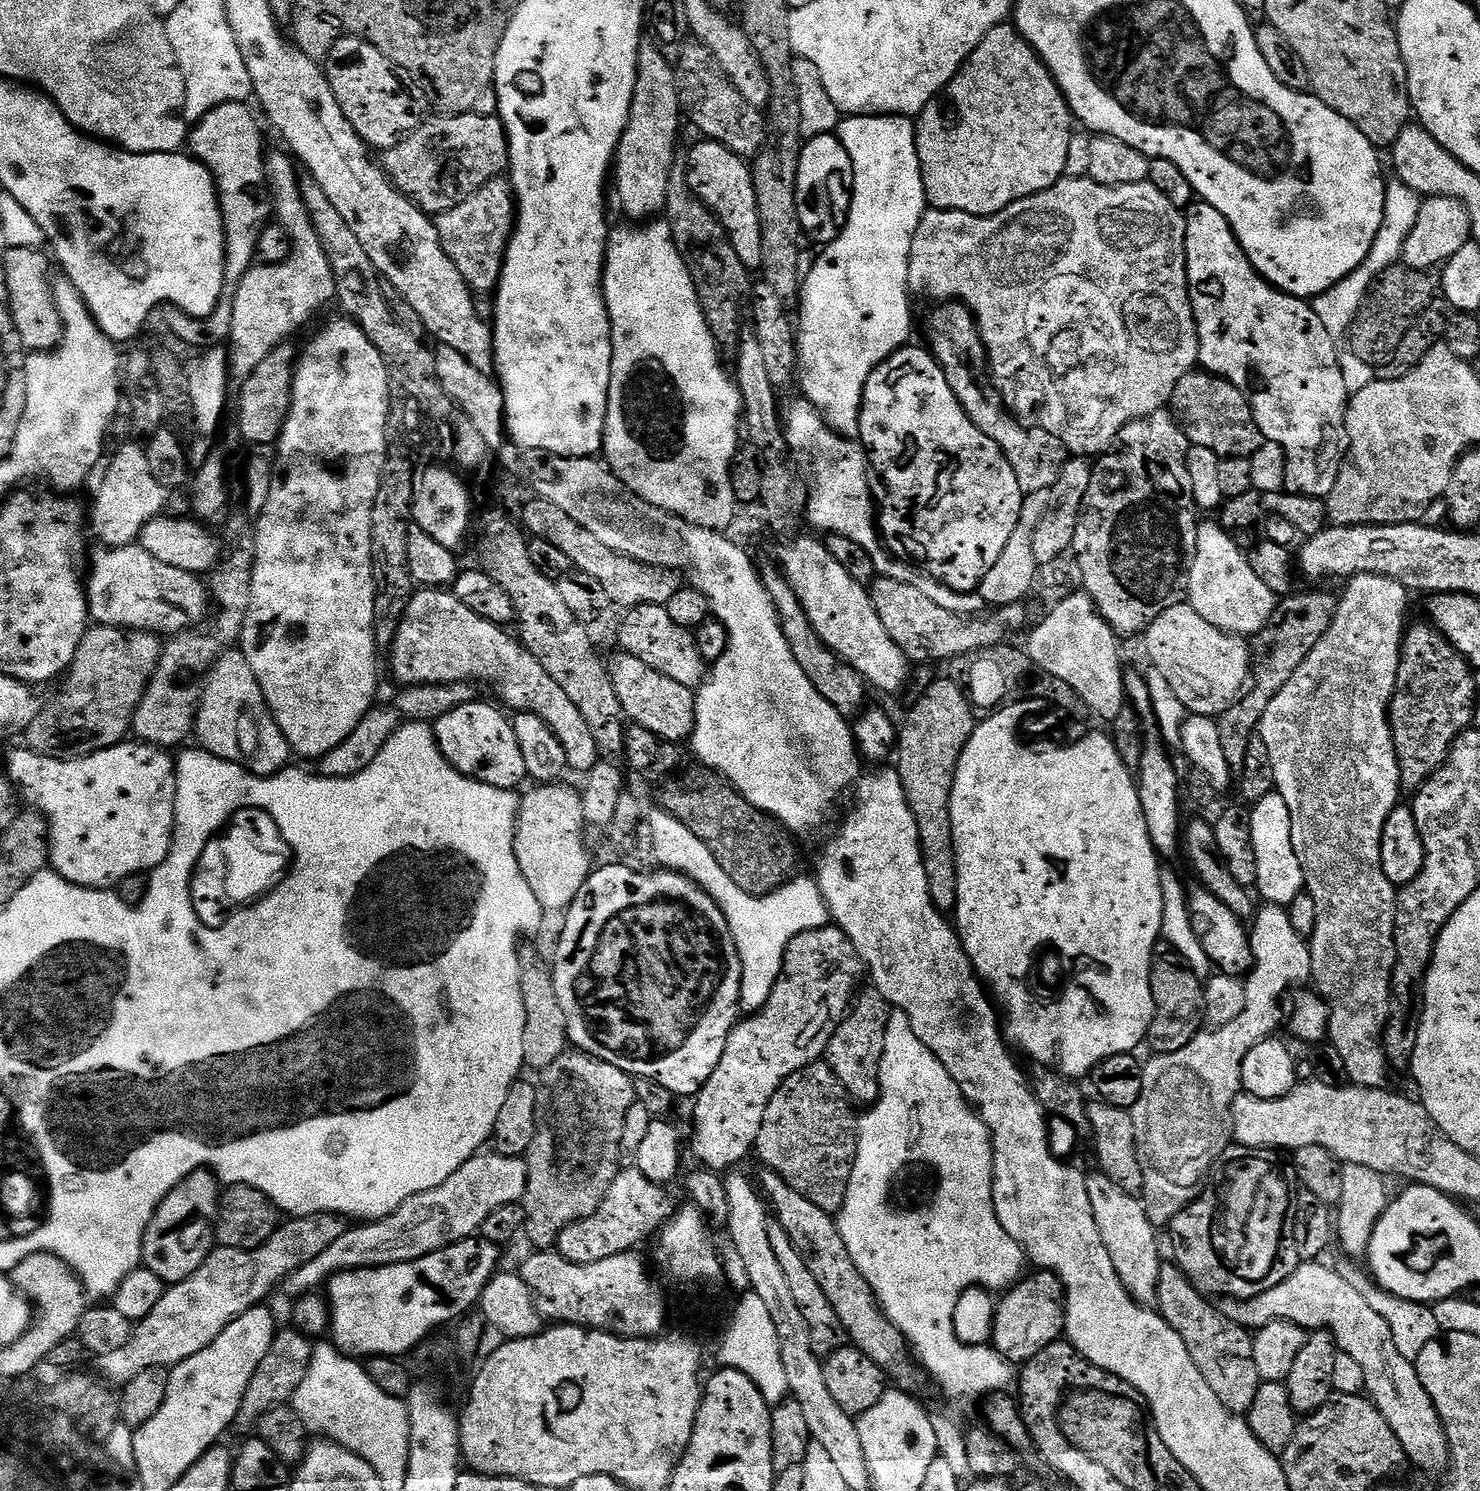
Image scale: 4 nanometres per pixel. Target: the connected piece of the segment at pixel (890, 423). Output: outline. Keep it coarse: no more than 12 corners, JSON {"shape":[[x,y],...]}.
{"shape":[[924,346],[872,371],[858,436],[883,543],[975,592],[1024,505]]}

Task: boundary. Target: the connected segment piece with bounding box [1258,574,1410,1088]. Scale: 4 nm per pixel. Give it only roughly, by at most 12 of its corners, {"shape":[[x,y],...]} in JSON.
{"shape":[[1347,581],[1258,735],[1349,1081],[1383,1088],[1410,593]]}

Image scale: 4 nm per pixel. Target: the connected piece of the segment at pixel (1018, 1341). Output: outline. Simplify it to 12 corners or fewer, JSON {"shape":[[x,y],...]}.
{"shape":[[1033,1271],[999,1297],[991,1343],[1013,1366],[1065,1335],[1064,1286]]}

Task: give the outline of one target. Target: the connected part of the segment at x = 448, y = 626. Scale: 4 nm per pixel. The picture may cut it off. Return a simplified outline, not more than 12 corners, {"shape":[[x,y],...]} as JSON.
{"shape":[[438,588],[413,591],[397,685],[485,684],[538,714],[573,773],[602,753],[513,633]]}

